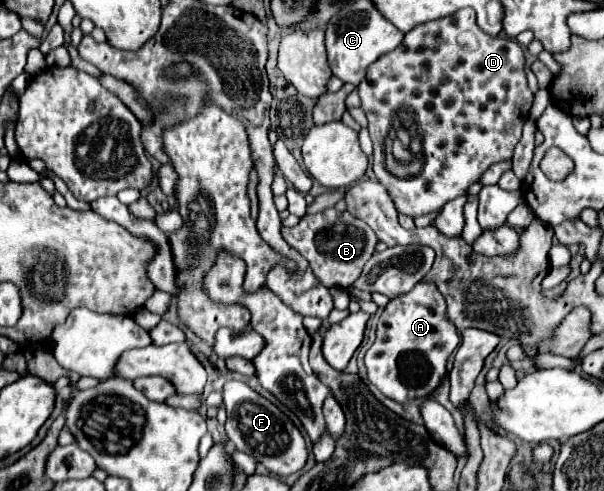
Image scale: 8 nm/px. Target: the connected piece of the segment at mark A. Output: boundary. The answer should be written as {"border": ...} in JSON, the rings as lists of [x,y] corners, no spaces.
{"border":[[[417,284],[411,292],[393,298],[379,322],[377,338],[365,354],[365,366],[369,380],[391,400],[411,402],[425,398],[437,386],[447,372],[447,358],[459,344],[459,334],[453,324],[447,322],[445,298],[433,284]]]}

